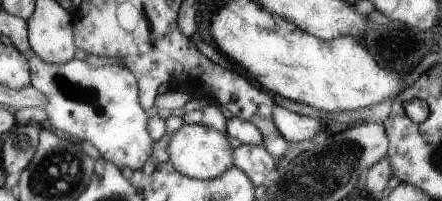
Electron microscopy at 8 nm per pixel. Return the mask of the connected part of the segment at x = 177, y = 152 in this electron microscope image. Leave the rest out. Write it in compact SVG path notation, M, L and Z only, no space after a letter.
M187 124L179 126L169 142L167 142L169 161L180 173L194 179L213 180L217 176L223 176L231 166L235 166L234 152L231 148L228 136L218 129L209 128L200 124Z

